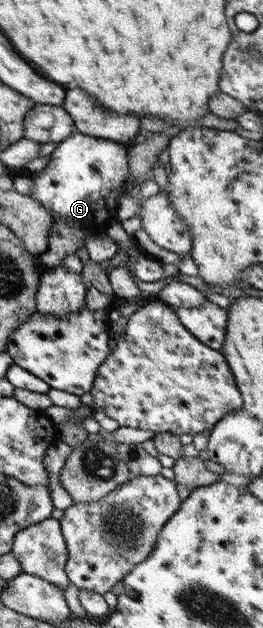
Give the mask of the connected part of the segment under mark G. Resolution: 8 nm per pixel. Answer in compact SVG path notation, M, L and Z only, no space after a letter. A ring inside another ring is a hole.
M76 131L57 143L49 157L46 166L32 177L29 194L53 214L45 251L34 258L38 274L62 264L64 255L75 254L77 246L82 246L85 238L105 234L105 228L112 221L117 221L117 200L126 192L125 180L129 175L126 148L121 143Z

